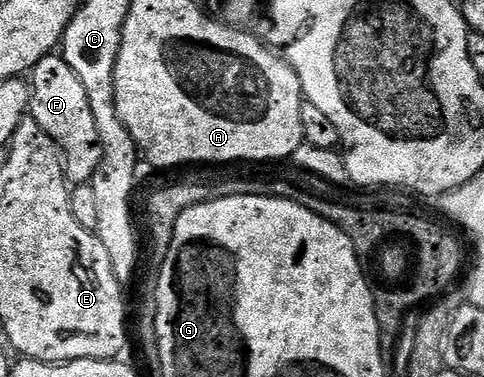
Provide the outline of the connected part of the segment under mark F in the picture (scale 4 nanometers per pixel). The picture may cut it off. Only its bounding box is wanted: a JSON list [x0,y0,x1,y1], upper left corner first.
[30,54,104,184]

